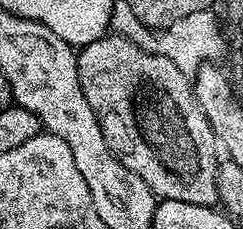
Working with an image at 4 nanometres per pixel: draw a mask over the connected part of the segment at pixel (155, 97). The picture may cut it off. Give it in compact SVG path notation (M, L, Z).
M109 32L104 37L94 40L94 44L83 46L76 55L76 63L78 64L78 80L82 84L82 92L90 104L90 108L94 108L96 118L100 121L102 136L106 136L106 144L112 149L112 153L115 154L117 160L126 164L126 168L130 168L130 172L134 172L134 176L142 176L142 180L146 180L146 184L152 189L152 193L156 195L157 199L182 200L186 204L215 207L218 202L218 184L216 183L218 139L198 104L196 91L189 75L184 74L182 68L178 68L178 64L174 64L174 60L170 60L166 56L152 54L149 50L145 50L139 41L124 38L121 34L115 32Z

